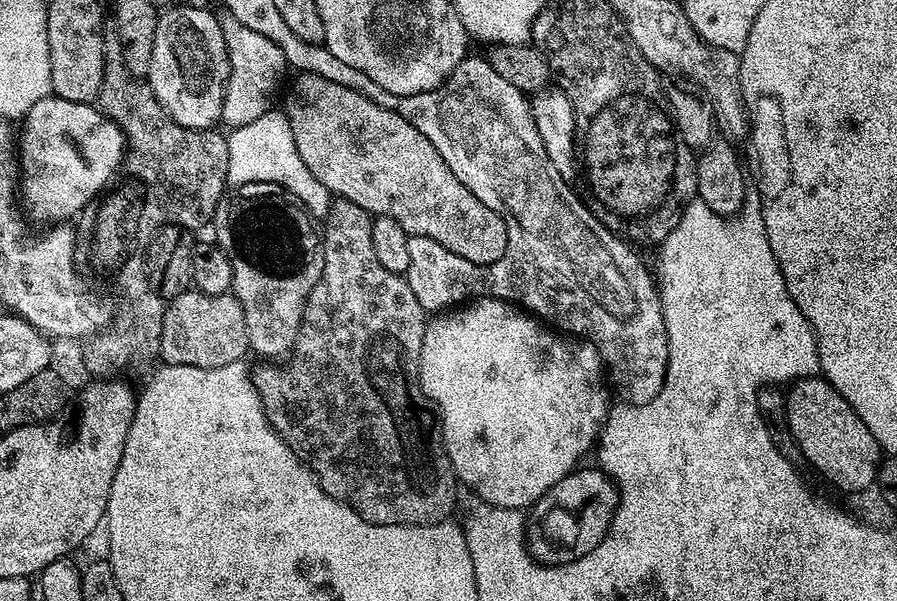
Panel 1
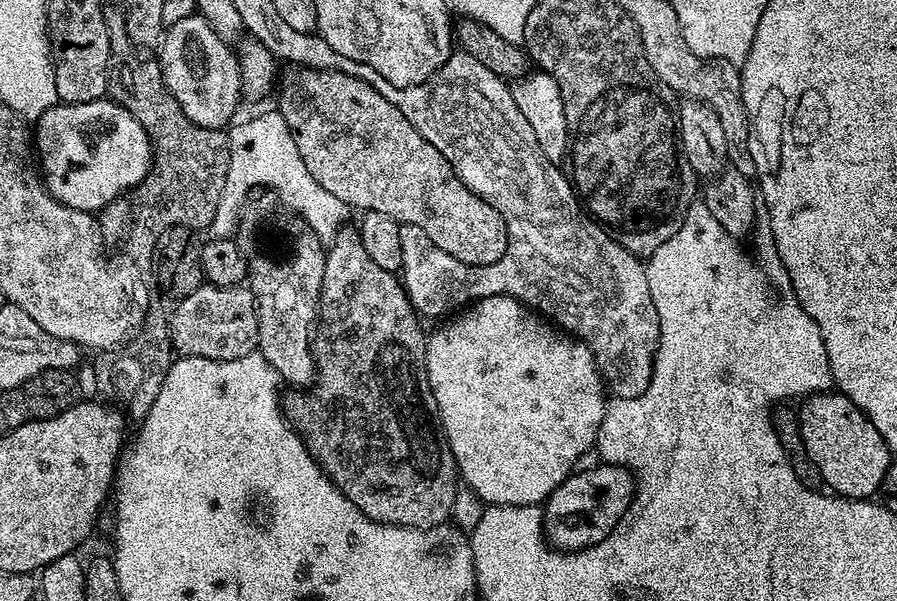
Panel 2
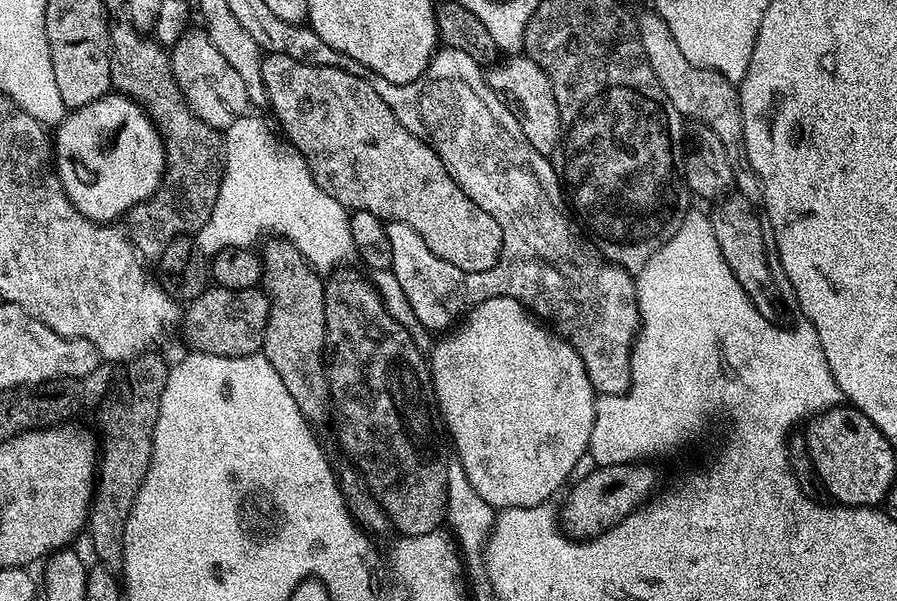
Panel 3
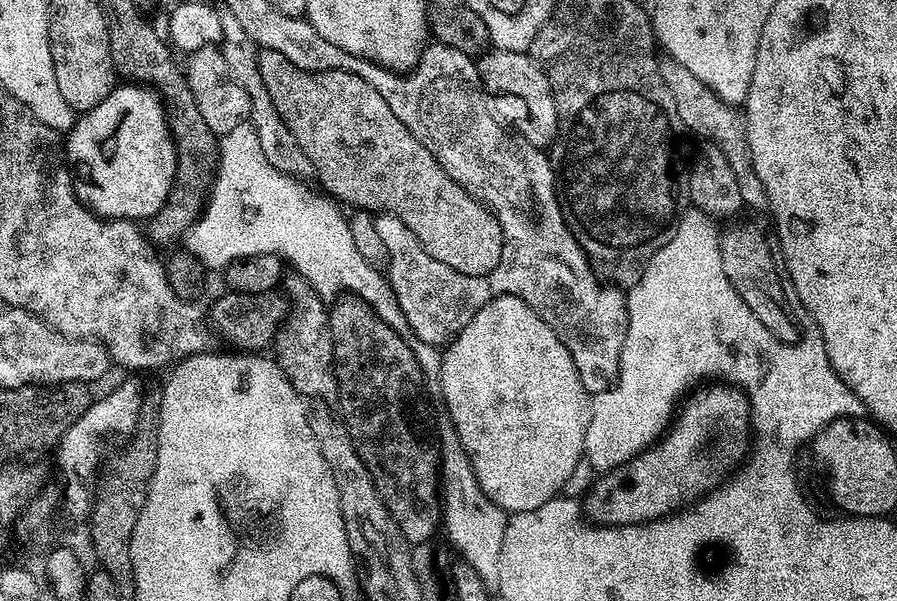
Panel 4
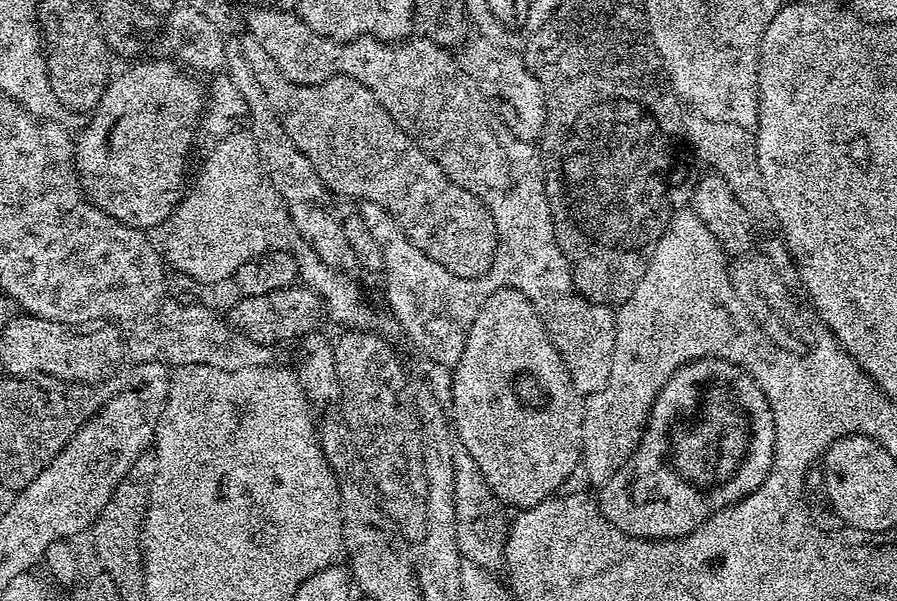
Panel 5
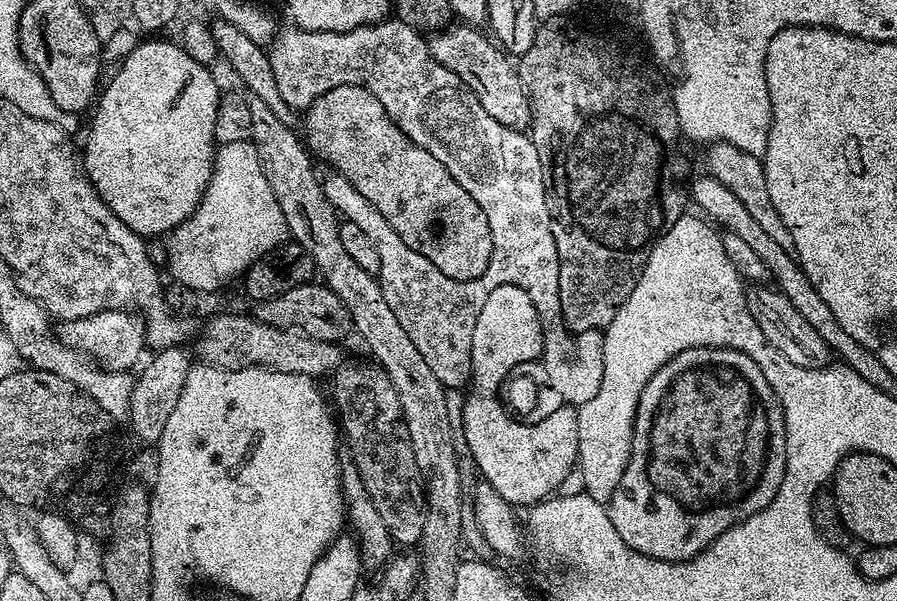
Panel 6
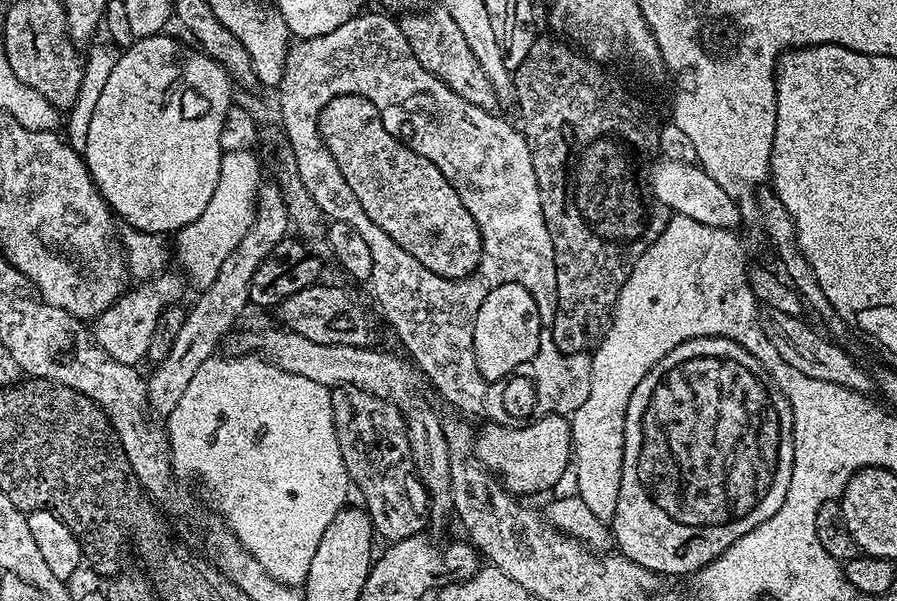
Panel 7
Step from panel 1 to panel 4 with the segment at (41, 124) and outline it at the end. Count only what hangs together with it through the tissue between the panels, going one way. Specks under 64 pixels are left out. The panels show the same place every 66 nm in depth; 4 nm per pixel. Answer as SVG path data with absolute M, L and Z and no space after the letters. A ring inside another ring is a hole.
M124 82L98 106L83 113L66 133L66 163L73 175L76 196L97 216L109 220L144 222L159 213L176 182L176 143L168 127L166 105L151 87Z

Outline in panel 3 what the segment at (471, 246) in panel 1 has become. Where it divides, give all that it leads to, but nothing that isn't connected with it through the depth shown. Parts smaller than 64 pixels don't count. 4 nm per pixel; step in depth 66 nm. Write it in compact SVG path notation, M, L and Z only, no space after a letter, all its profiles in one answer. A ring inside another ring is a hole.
M270 52L264 56L262 62L262 82L268 91L268 104L272 112L276 115L276 120L280 123L282 131L288 135L287 143L299 155L303 156L305 164L308 165L308 171L316 180L316 185L326 194L330 194L330 198L342 205L342 207L352 212L369 211L384 222L399 222L408 224L417 234L426 242L426 246L430 246L430 250L434 254L438 254L438 258L442 258L446 262L450 262L454 266L458 266L458 270L466 270L467 272L485 272L490 270L500 260L500 251L504 245L504 232L498 226L498 222L486 210L482 210L482 206L478 206L474 201L464 193L458 186L458 182L454 182L454 178L450 178L450 174L446 170L446 166L442 162L442 158L438 158L438 154L430 145L422 138L418 138L414 134L410 134L410 130L406 130L406 126L402 126L402 122L394 114L394 110L390 106L386 106L386 102L382 102L382 98L378 94L378 90L374 90L374 86L370 86L368 80L364 80L360 76L350 74L341 68L328 68L325 64L303 64L300 60L290 58L286 54L278 54Z

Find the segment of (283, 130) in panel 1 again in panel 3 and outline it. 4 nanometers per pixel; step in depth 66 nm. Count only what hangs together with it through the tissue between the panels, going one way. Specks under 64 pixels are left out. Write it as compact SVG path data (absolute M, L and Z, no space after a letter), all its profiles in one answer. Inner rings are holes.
M255 114L238 118L238 122L234 122L229 128L223 129L222 155L224 157L224 177L220 180L218 198L214 202L214 210L210 214L210 218L201 226L200 231L195 233L195 237L201 239L201 243L204 244L201 250L205 252L208 258L215 257L217 254L223 254L229 250L251 249L253 247L252 243L259 238L260 232L273 232L273 237L291 244L293 248L297 248L304 255L305 261L311 264L317 273L325 274L324 272L330 271L335 264L340 264L343 260L350 258L353 259L354 249L351 238L351 215L349 209L342 207L337 200L330 198L330 194L326 194L316 185L316 180L312 177L311 172L308 171L308 165L305 164L303 156L297 154L295 151L289 150L287 147L284 148L280 148L275 138L272 137L272 132L268 129L267 122L259 120Z

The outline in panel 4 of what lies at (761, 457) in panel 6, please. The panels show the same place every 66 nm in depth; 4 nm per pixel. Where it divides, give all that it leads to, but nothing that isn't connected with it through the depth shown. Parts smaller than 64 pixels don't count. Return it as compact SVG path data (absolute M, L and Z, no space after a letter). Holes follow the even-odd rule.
M727 382L709 384L712 384L709 388L697 387L679 405L670 427L655 444L645 448L640 455L625 464L603 473L599 477L600 481L589 490L588 504L594 511L604 512L605 525L646 524L671 517L720 488L724 472L730 471L747 454L748 434L750 435L752 423L747 395L739 387Z

